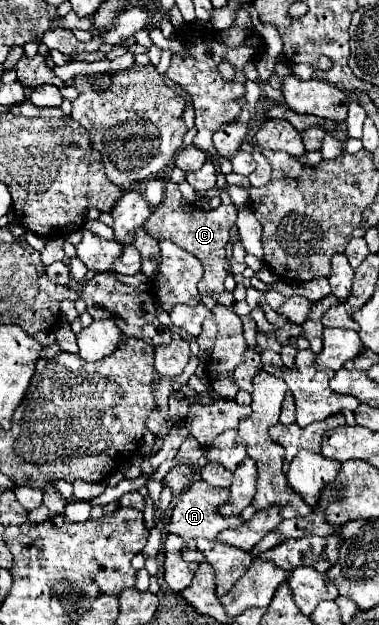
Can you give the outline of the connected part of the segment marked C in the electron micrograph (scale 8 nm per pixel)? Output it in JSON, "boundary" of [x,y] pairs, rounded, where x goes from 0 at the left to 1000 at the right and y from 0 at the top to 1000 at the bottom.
{"boundary":[[[591,277],[573,280],[570,299],[580,306],[578,315],[586,318],[586,328],[575,334],[559,338],[538,338],[522,328],[507,328],[496,322],[485,322],[480,309],[470,306],[470,296],[443,290],[433,299],[433,318],[417,331],[406,331],[396,350],[380,357],[380,370],[406,379],[406,382],[449,382],[464,392],[475,392],[480,398],[491,398],[496,405],[507,405],[512,411],[528,414],[528,421],[538,424],[538,443],[522,453],[522,466],[533,475],[554,472],[559,478],[570,478],[586,488],[612,491],[617,488],[617,475],[612,469],[596,466],[591,459],[591,443],[596,437],[596,389],[607,382],[607,366],[623,357],[623,331],[602,312],[602,293],[591,286]]]}

